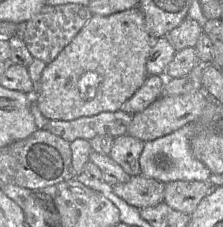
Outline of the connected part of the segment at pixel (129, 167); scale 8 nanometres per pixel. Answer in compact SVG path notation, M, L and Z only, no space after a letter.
M128 134L114 138L110 158L130 176L141 175L139 158L145 143Z

